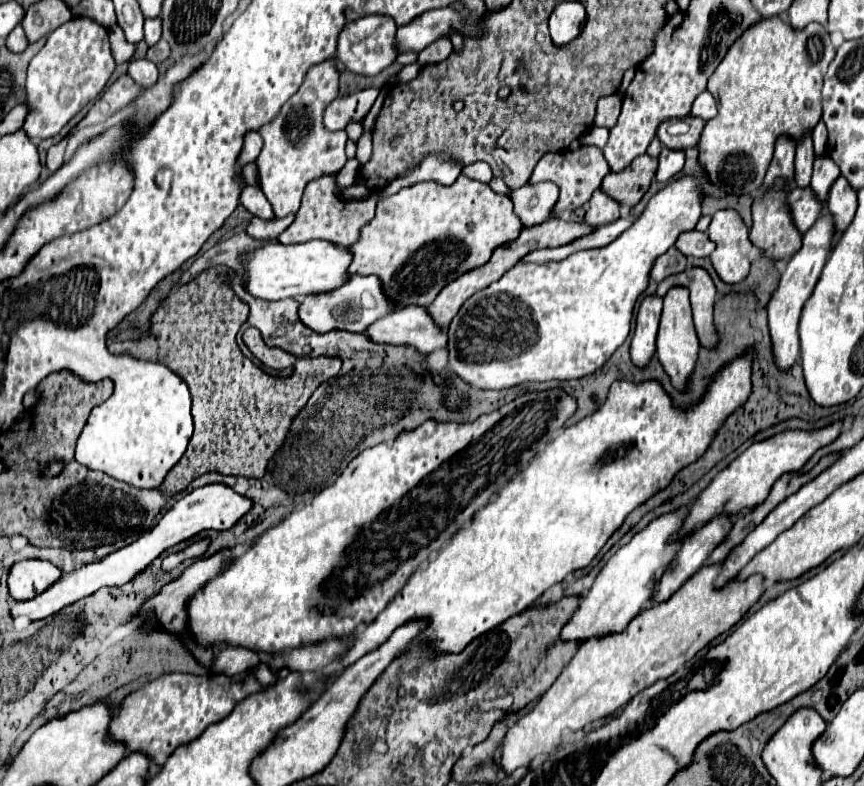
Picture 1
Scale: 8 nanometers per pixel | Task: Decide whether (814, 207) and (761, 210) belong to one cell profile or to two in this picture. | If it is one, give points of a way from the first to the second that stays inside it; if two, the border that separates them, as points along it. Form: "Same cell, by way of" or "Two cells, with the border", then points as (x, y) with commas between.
Two cells, with the border (790, 189), (790, 194), (787, 198), (787, 204), (790, 205), (792, 223), (795, 224), (796, 229), (799, 229), (800, 233), (803, 236)

